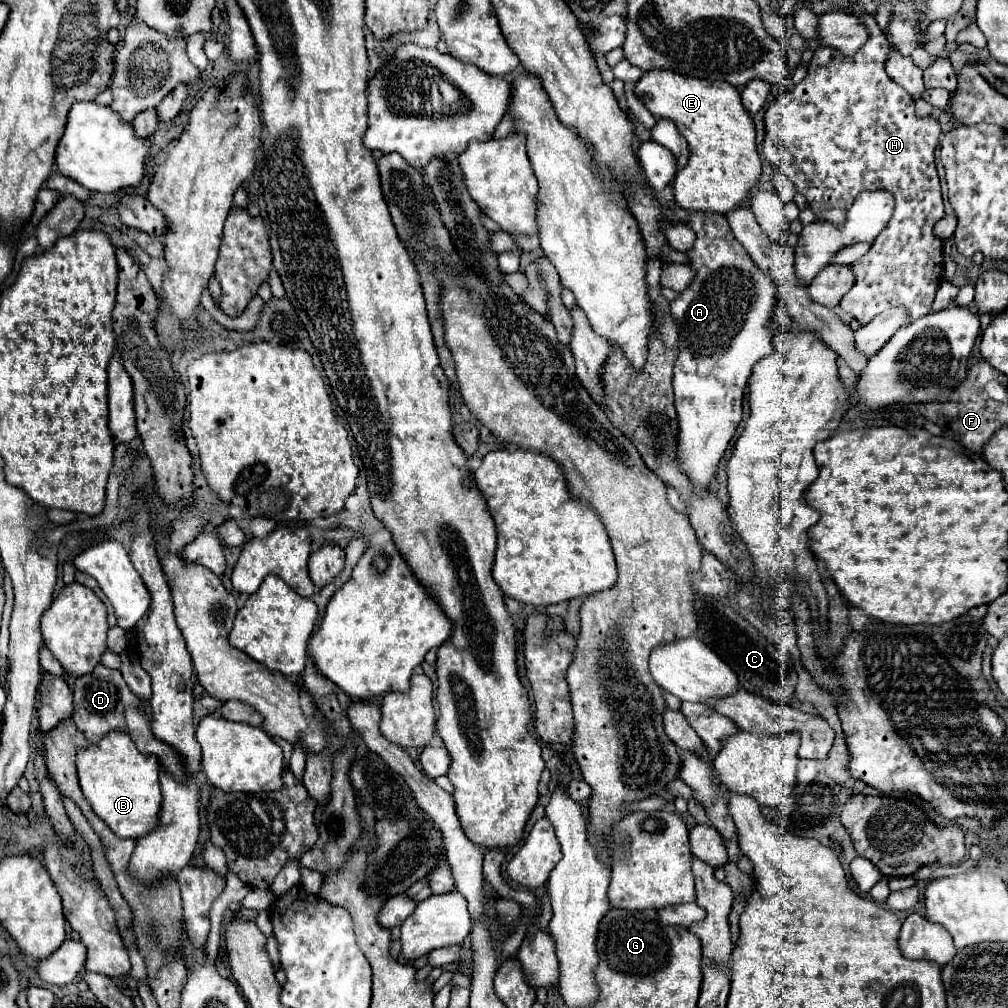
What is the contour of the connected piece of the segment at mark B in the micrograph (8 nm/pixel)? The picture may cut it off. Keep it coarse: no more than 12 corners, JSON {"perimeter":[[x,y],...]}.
{"perimeter":[[125,730],[79,748],[87,802],[113,834],[157,824],[159,758]]}

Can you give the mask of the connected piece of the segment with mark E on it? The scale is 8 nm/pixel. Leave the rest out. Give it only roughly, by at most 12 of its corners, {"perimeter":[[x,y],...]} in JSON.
{"perimeter":[[649,70],[635,96],[689,142],[685,210],[727,214],[757,186],[737,88]]}

